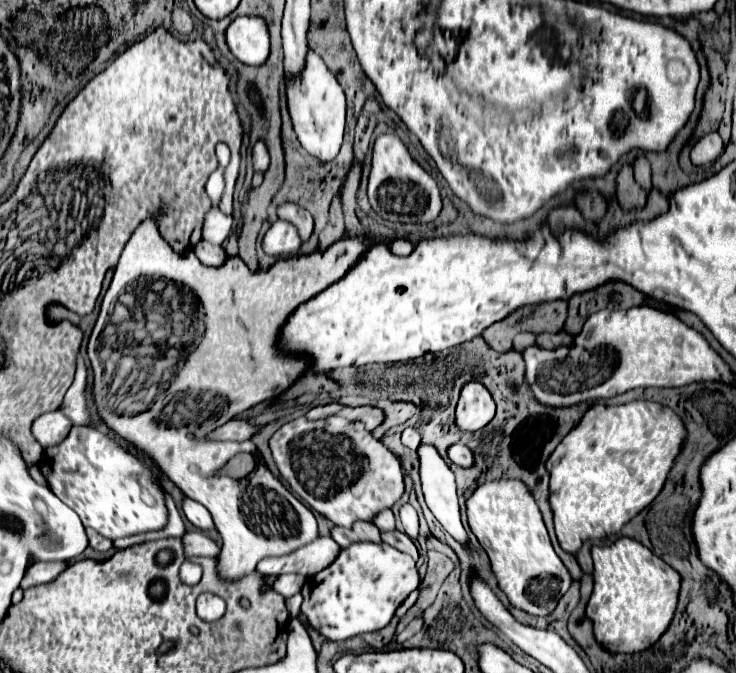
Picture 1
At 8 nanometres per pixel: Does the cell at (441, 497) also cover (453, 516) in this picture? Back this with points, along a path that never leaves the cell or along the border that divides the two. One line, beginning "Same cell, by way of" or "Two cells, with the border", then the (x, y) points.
Same cell, by way of (443, 508)

